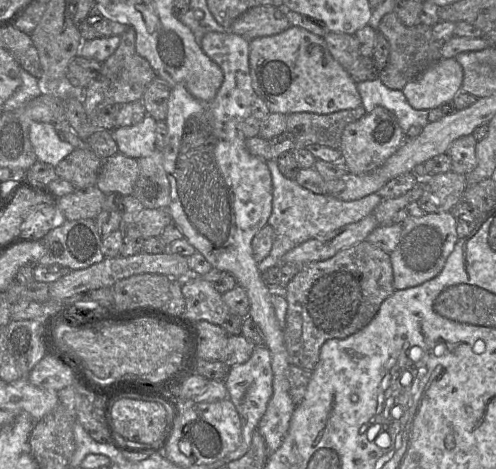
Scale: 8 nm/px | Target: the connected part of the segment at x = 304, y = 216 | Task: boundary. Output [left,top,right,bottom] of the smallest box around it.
[258,160,382,273]

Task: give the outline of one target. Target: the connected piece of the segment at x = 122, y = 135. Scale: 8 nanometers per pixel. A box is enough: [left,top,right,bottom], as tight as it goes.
[112,114,157,160]

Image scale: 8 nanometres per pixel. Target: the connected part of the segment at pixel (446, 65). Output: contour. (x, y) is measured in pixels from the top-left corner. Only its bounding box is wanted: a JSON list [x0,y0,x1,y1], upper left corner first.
[401,58,463,111]

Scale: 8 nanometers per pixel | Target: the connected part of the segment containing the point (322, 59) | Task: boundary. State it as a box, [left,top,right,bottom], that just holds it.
[250,26,361,114]

